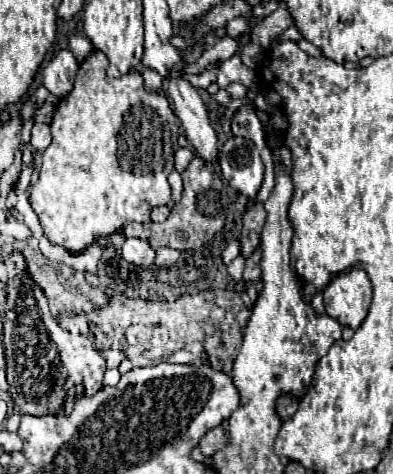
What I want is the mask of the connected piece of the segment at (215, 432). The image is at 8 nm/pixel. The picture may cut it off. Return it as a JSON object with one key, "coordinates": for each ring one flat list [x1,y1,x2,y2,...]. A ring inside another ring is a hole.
{"coordinates":[[213,427,211,431,207,431,207,435,199,441,199,449,205,457,211,457,215,451,219,451,219,447,223,447,223,443,227,443,225,431,223,427]]}

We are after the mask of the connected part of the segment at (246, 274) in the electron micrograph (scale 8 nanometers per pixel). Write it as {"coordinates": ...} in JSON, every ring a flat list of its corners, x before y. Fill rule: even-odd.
{"coordinates":[[257,247,253,251,253,255,247,259,247,265,245,265,245,271,243,271,243,281,251,283,251,281,257,281,261,277,261,247]]}

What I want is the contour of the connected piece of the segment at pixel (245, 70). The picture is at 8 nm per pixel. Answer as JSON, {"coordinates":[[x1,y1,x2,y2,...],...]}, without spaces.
{"coordinates":[[235,53,233,57,229,57,227,61,223,61,223,65,219,67,219,73,217,73,217,83,221,89,225,89,229,83,233,81,241,81,245,87,249,87,255,79,255,71,249,67,243,65,239,53]]}

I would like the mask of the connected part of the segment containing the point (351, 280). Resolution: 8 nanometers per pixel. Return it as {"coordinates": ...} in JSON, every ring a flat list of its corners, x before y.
{"coordinates":[[353,267,333,277,323,289,325,313,337,319,341,325,357,329,367,317,371,295,373,291,367,273,359,267]]}

